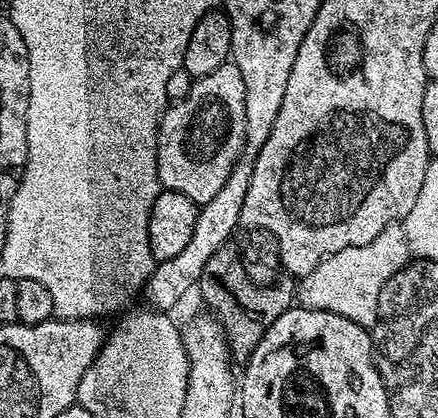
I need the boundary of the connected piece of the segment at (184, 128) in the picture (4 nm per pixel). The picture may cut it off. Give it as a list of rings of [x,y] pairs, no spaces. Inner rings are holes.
[[[227,63],[223,67],[215,67],[215,71],[211,71],[211,75],[203,75],[202,77],[196,78],[193,86],[187,91],[187,95],[174,100],[172,104],[162,112],[161,121],[157,124],[157,174],[161,180],[161,187],[162,189],[179,191],[179,195],[187,195],[187,199],[191,199],[198,207],[211,203],[211,199],[215,199],[215,195],[219,195],[219,190],[223,187],[223,183],[227,183],[227,175],[231,175],[231,171],[235,167],[235,163],[238,157],[241,156],[241,151],[244,148],[245,92],[243,91],[243,75],[239,75],[239,67],[237,65]]]

